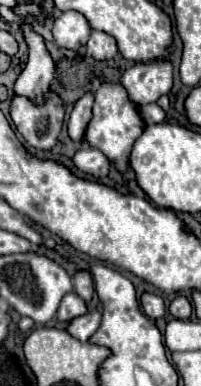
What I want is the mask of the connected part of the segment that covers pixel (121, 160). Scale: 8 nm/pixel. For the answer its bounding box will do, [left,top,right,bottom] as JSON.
[84,82,144,172]

